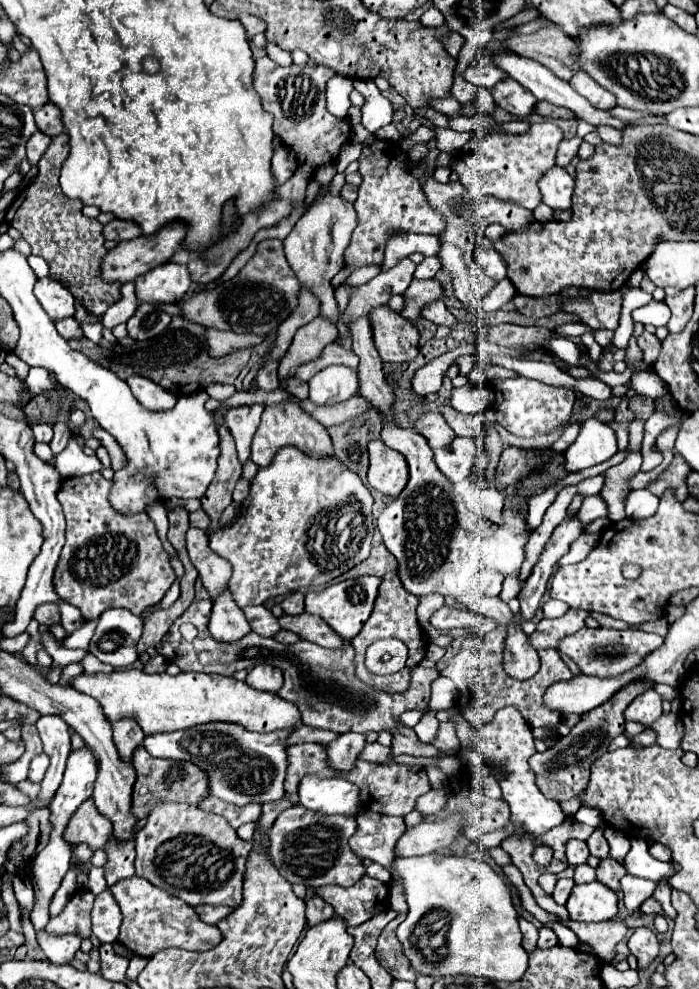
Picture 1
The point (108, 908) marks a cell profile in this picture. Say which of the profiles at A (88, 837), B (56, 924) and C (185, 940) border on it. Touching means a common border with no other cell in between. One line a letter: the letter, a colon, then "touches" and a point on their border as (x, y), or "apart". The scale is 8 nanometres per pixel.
A: apart
B: touches (90, 916)
C: touches (120, 911)

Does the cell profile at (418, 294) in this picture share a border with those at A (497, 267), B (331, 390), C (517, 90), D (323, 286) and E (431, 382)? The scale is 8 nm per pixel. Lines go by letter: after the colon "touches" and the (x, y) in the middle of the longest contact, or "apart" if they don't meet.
A: apart
B: apart
C: apart
D: apart
E: apart

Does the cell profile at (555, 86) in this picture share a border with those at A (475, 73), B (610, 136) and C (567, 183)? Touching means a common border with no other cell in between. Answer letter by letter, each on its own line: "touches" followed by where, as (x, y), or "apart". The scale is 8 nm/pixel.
A: touches (501, 69)
B: touches (609, 125)
C: apart

